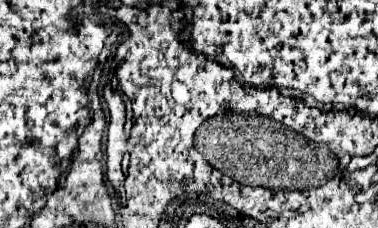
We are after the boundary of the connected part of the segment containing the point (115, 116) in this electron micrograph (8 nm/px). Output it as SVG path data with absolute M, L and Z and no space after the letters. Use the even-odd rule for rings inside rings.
M110 83L103 89L103 99L111 102L109 106L109 134L107 134L107 176L113 182L113 188L119 188L123 182L123 172L121 172L121 160L127 152L127 136L125 136L125 100L120 92L114 90Z

